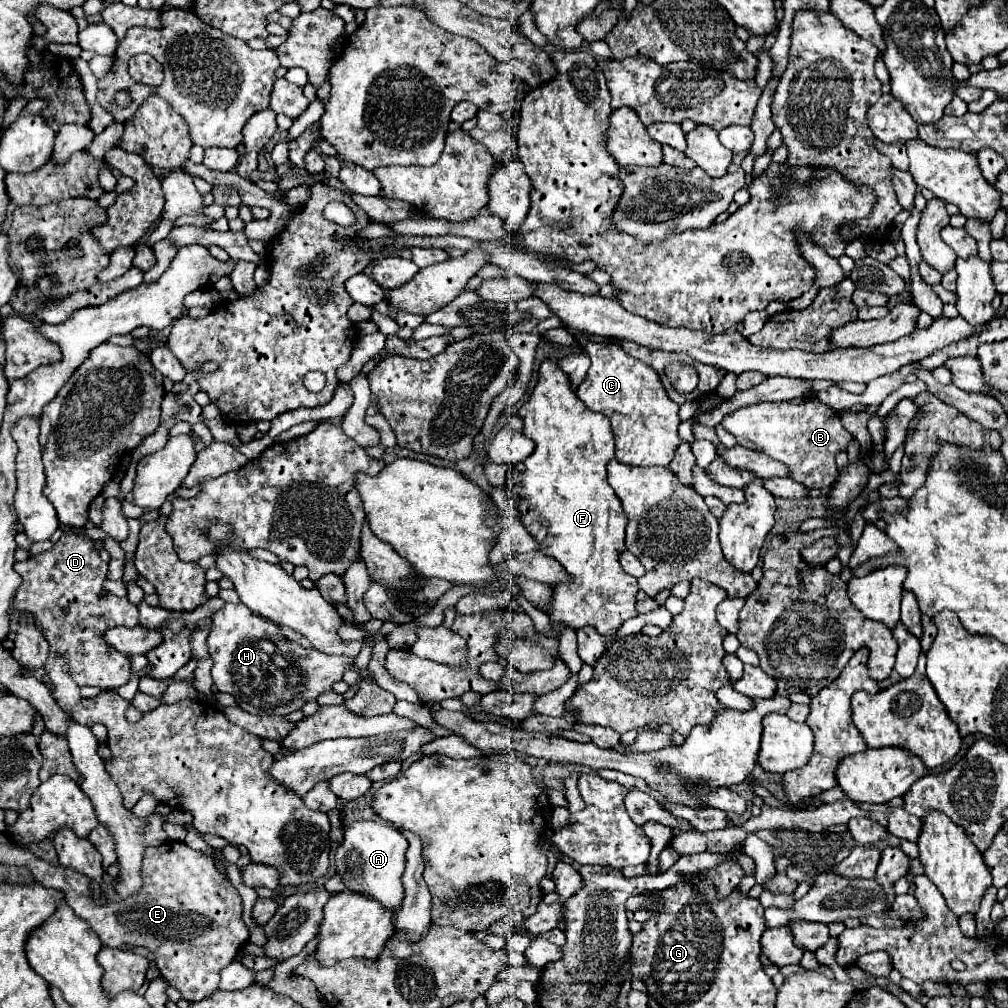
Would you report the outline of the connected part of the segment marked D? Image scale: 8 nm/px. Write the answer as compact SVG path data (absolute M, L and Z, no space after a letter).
M63 532L53 550L31 556L25 562L15 562L15 570L21 574L23 582L17 588L13 606L21 612L31 612L51 648L69 656L71 678L79 686L123 686L131 678L131 660L105 646L103 634L115 626L137 626L139 610L127 598L117 598L104 589L107 562L99 558L93 540Z

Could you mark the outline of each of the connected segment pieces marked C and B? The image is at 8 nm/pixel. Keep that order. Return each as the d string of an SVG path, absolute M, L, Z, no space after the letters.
M587 342L585 352L591 358L591 368L587 370L585 380L577 388L577 398L593 412L601 412L611 420L611 430L615 436L615 456L623 464L631 466L667 466L675 454L675 448L679 446L679 434L677 426L681 422L679 418L679 404L673 402L667 394L667 390L661 384L659 374L643 364L641 360L631 358L619 344L611 342Z
M795 398L785 402L761 402L735 410L721 424L737 438L741 446L781 460L791 470L791 478L807 488L821 490L833 486L835 478L839 476L835 456L847 450L847 446L853 442L853 434L843 428L839 414L819 400Z

